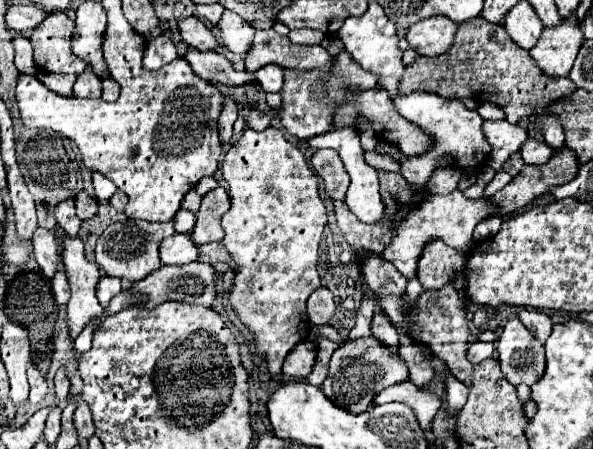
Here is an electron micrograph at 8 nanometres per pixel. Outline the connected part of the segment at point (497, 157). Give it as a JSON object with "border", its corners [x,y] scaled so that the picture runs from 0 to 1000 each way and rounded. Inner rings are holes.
{"border":[[[852,265],[845,269],[818,269],[815,296],[821,301],[821,314],[828,318],[828,345],[825,367],[835,376],[845,376],[845,367],[855,359],[858,345],[875,336],[882,314],[889,310],[889,292],[879,278],[862,278]]]}

